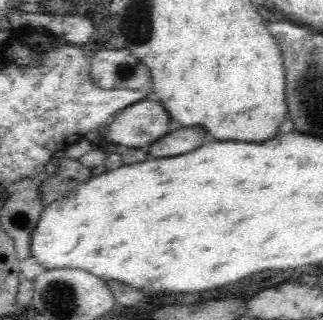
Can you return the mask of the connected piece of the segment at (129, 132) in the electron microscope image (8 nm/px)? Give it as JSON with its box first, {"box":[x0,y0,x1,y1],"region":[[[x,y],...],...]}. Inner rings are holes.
{"box":[105,97,174,148],"region":[[[154,97],[139,100],[114,115],[114,120],[106,126],[105,138],[113,144],[142,148],[171,131],[168,128],[174,125],[168,116]]]}

